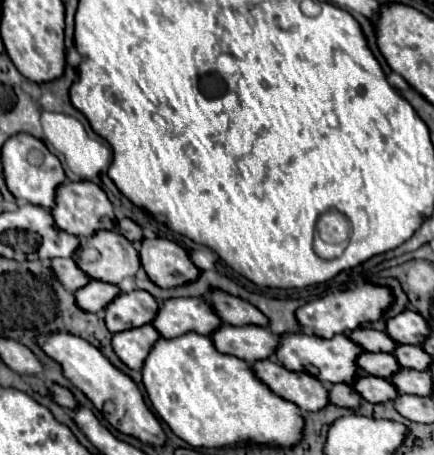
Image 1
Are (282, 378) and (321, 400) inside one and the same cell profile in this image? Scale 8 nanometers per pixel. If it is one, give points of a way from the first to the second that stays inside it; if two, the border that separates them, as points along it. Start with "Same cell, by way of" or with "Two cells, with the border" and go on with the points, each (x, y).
Same cell, by way of (313, 401)

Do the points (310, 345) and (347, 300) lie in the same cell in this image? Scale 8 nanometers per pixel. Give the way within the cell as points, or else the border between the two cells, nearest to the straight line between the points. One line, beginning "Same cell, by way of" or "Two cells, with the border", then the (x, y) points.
Two cells, with the border (311, 333), (326, 339), (331, 339), (333, 338), (333, 336), (336, 336), (337, 334), (346, 334)

